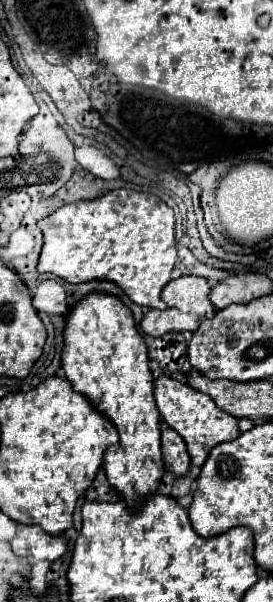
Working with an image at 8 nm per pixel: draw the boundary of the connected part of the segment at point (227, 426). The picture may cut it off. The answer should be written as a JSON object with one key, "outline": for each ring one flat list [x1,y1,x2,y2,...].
{"outline":[[159,376,155,380,155,400,159,406,159,412,163,416,163,420,181,434,181,438,187,444,189,456,191,456,191,464,193,466,203,466,205,458,209,456,209,450,221,442,231,442,233,438,237,438,239,426,237,426,237,418,233,418,231,414,219,410,215,406,215,402,211,400,211,396,193,390,191,386,173,380,169,376]]}

